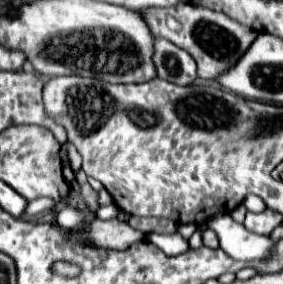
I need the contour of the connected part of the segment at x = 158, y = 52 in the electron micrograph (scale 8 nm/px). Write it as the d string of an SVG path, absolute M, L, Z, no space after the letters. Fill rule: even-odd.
M154 36L152 62L156 66L158 78L168 80L172 84L188 86L196 78L196 64L192 62L192 56L176 44L168 42L166 38Z

